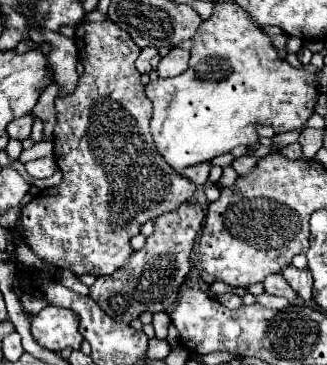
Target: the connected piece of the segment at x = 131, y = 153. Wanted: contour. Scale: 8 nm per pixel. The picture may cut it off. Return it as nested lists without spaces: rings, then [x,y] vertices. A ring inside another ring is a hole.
[[[79,22],[75,28],[75,40],[85,72],[71,96],[61,96],[55,100],[57,124],[53,132],[55,160],[63,172],[63,180],[55,188],[45,188],[23,208],[23,232],[25,244],[37,254],[45,265],[40,269],[47,275],[31,278],[34,288],[41,287],[54,270],[71,270],[73,274],[113,274],[131,256],[129,240],[139,234],[139,228],[147,220],[155,220],[165,212],[177,210],[183,202],[191,200],[195,194],[195,184],[177,174],[163,158],[157,154],[153,136],[149,132],[151,122],[151,102],[145,96],[145,86],[141,84],[141,74],[135,68],[135,58],[141,48],[121,30],[115,22]]]

